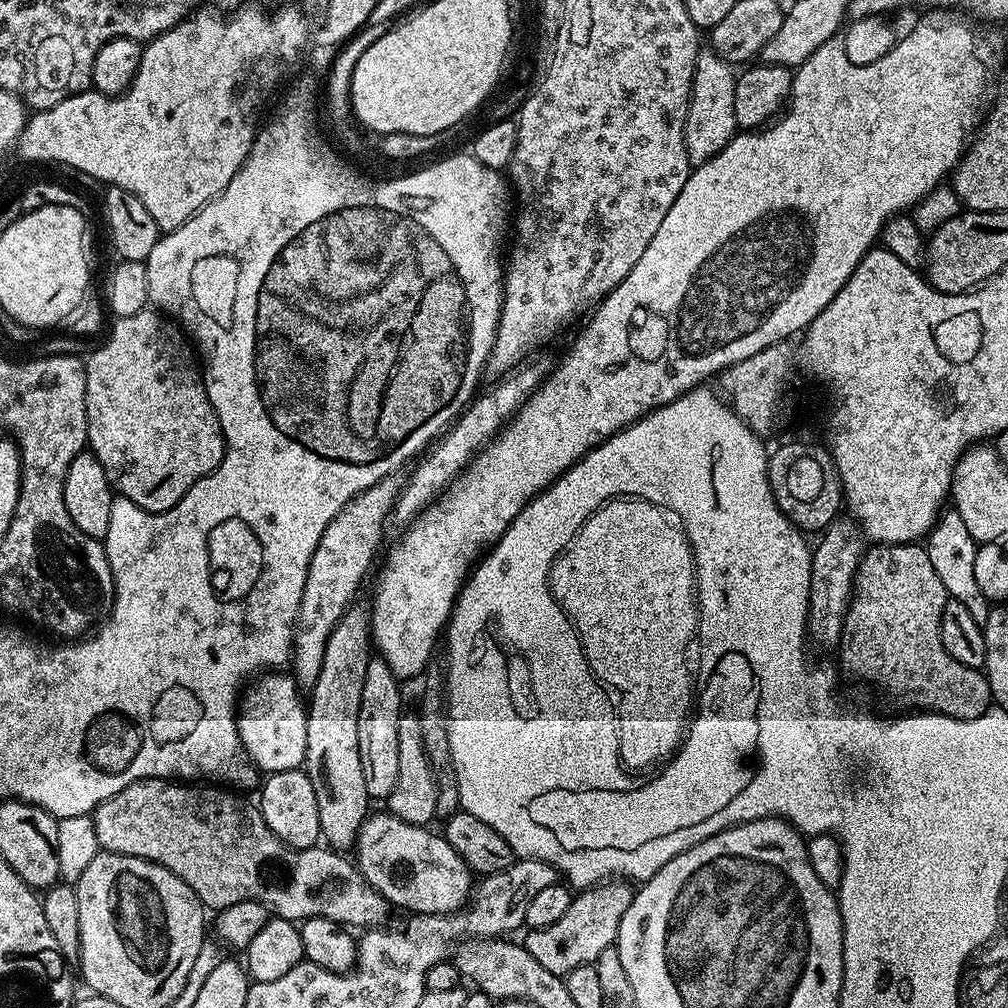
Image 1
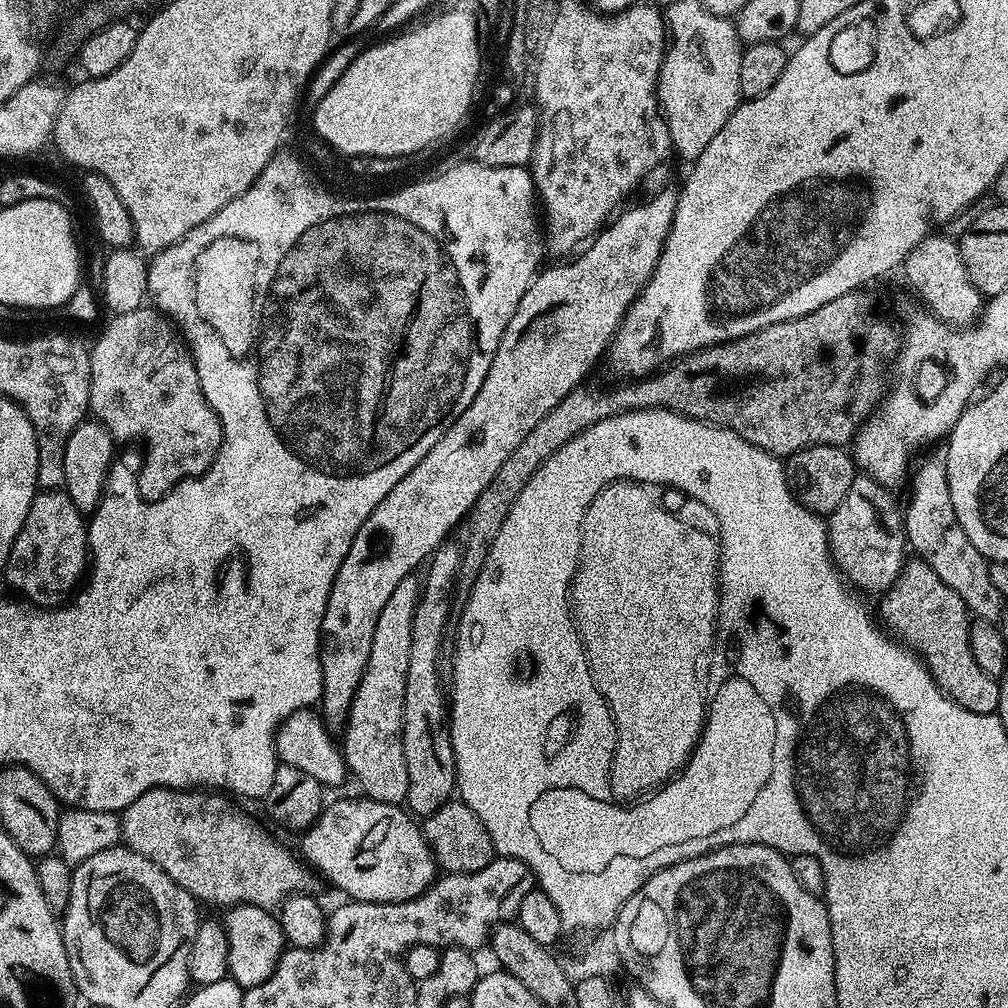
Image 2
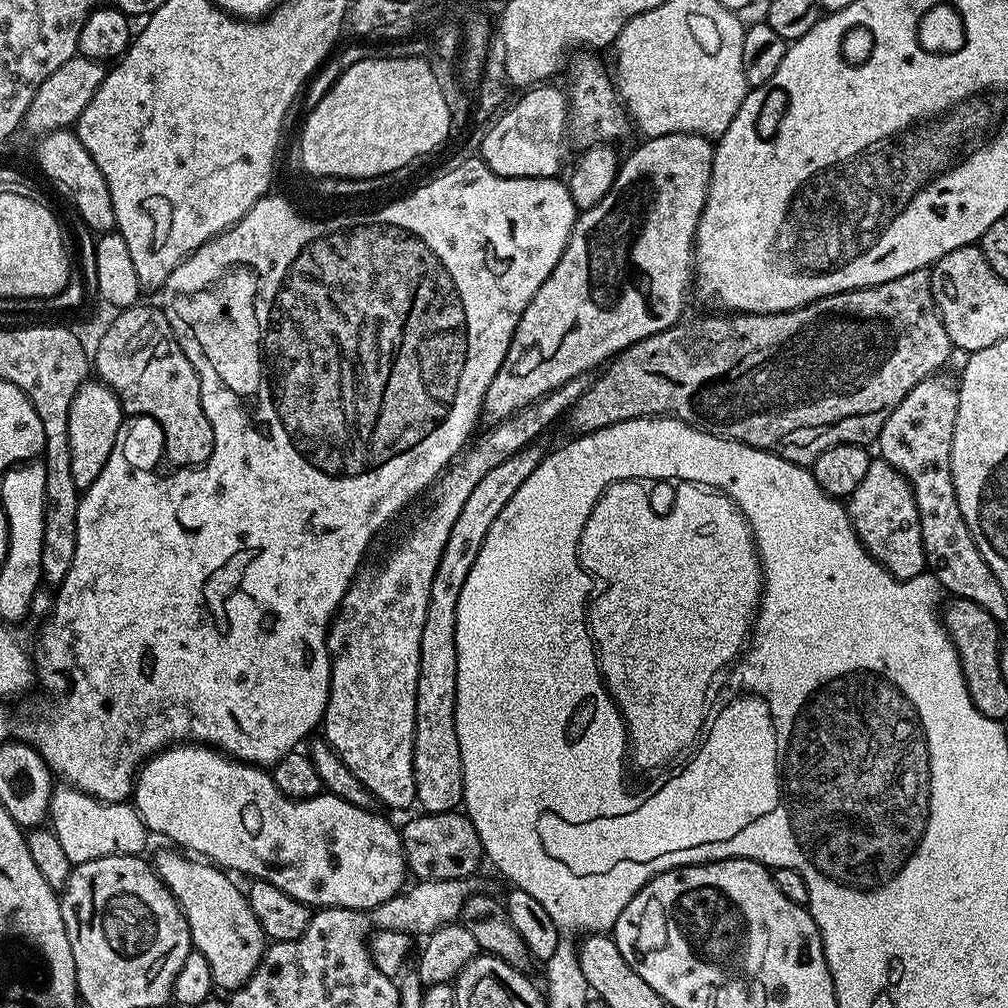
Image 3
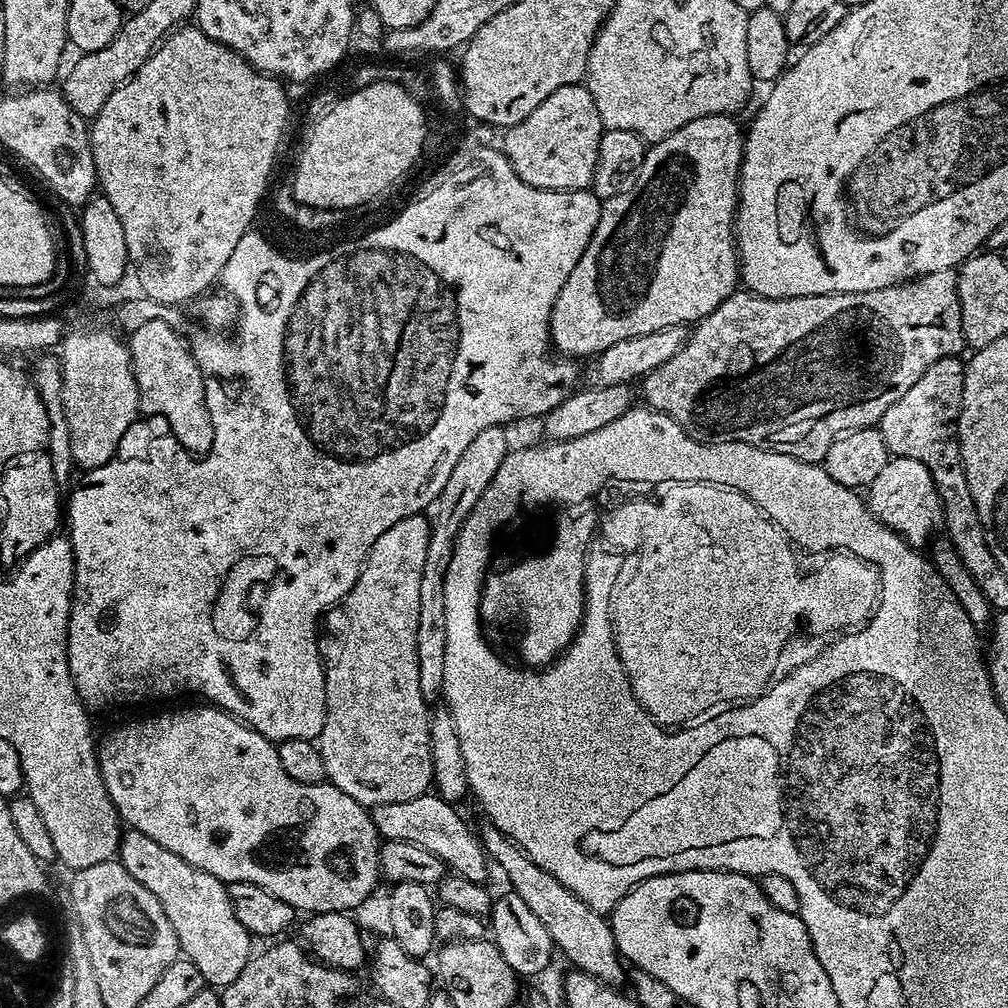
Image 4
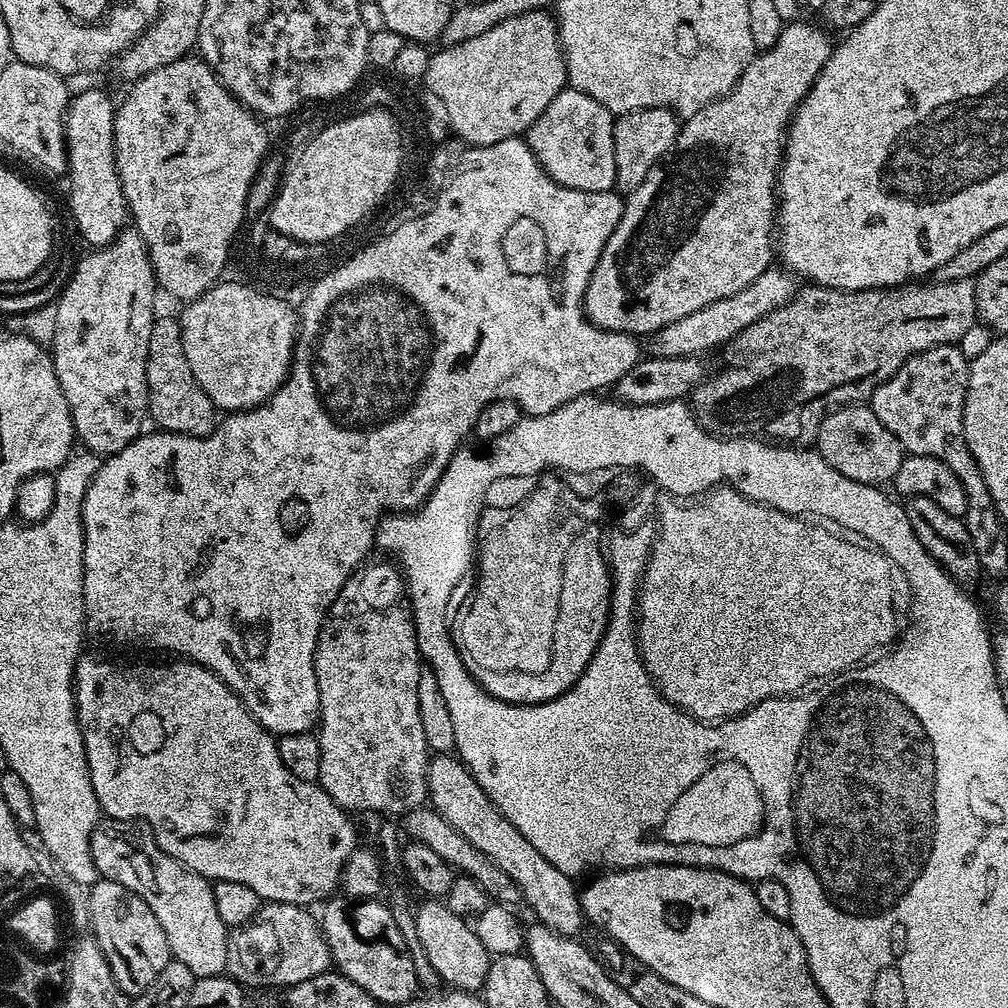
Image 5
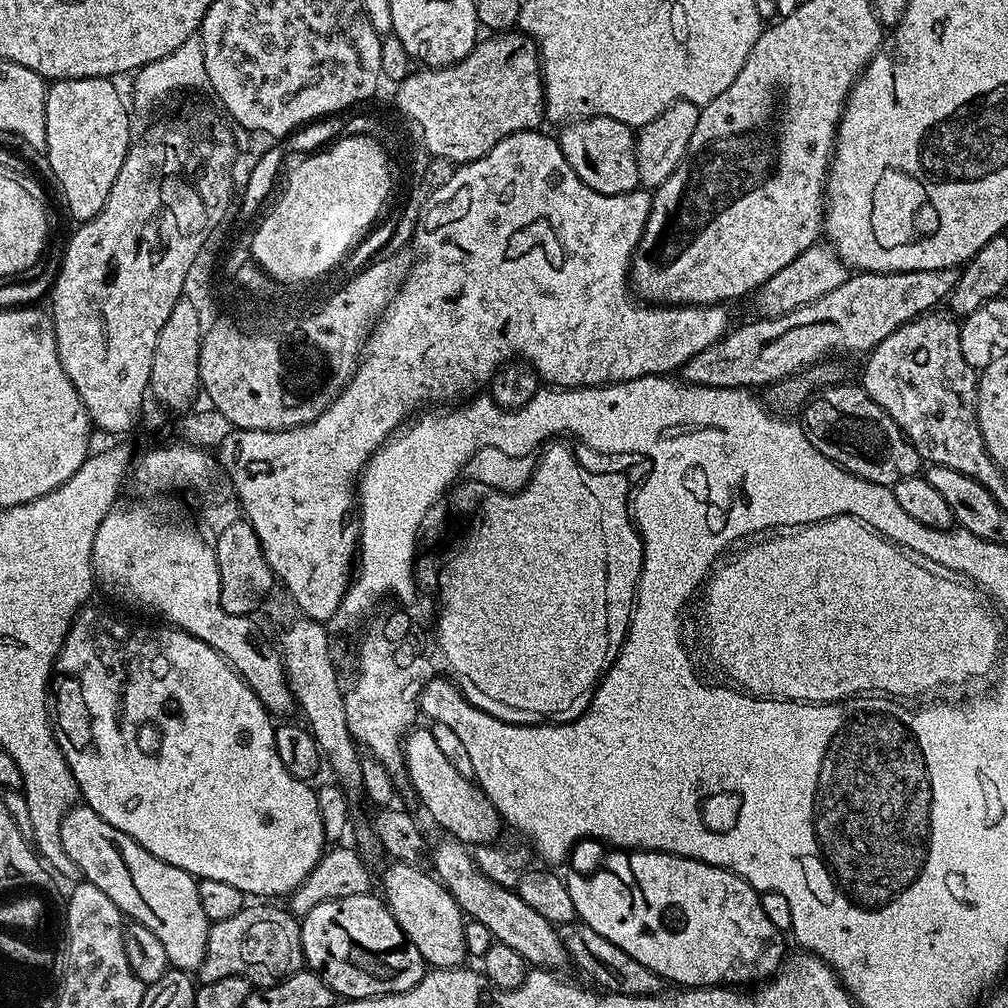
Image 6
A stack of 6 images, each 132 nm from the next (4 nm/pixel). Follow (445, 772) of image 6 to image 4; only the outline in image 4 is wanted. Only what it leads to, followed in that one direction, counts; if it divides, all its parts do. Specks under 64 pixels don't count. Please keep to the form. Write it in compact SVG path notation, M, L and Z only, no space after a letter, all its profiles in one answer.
M495 830L489 831L489 833L490 834L488 836L488 840L486 836L486 851L489 857L491 857L491 859L495 861L495 863L497 860L497 862L500 863L501 870L504 871L506 875L508 875L508 880L510 883L512 883L509 884L511 891L517 892L517 894L519 894L522 898L522 902L526 902L526 906L530 906L530 910L534 910L534 914L538 914L538 918L542 918L542 922L546 926L546 930L550 930L550 938L552 939L553 945L555 945L555 947L559 949L559 951L561 948L561 950L564 951L565 954L568 955L574 963L576 963L573 965L575 965L575 967L579 969L579 971L589 972L590 975L597 976L600 980L603 980L605 984L610 984L613 986L619 985L619 980L622 979L624 976L623 966L625 967L625 965L622 963L622 957L617 949L616 939L614 938L614 934L612 933L611 923L609 923L609 921L605 919L605 917L601 915L601 913L594 911L593 908L588 906L586 902L582 900L582 898L575 896L575 894L573 894L571 890L568 889L566 886L562 886L562 882L558 882L558 878L554 878L554 874L550 874L546 870L542 870L542 866L538 866L531 858L528 857L526 853L520 850L517 844L513 844L512 841L508 839L508 837L503 836L500 832L497 832Z

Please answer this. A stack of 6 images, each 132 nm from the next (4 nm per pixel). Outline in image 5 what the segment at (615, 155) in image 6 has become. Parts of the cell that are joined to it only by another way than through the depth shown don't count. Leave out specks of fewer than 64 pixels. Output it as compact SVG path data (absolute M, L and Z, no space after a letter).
M566 86L542 110L526 133L530 150L554 182L574 190L611 192L617 187L614 154L614 113L602 102Z

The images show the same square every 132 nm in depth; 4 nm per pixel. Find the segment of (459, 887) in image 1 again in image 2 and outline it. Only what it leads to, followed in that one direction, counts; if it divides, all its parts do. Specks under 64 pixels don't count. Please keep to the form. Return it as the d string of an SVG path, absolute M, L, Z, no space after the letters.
M367 798L359 799L336 800L333 804L331 801L321 811L318 819L309 828L303 829L299 855L309 868L319 873L323 879L325 876L338 891L345 892L348 895L345 897L353 901L397 904L417 900L438 876L438 865L424 840L421 825L403 807Z

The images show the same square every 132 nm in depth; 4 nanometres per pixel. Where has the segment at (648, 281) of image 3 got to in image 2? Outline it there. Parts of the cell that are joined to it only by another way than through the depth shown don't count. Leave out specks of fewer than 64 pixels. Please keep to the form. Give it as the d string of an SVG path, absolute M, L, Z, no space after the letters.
M675 187L660 188L653 196L637 204L629 203L587 241L579 254L563 262L552 262L556 264L537 271L536 279L526 294L522 294L522 302L518 302L518 310L514 310L514 318L510 318L502 334L502 342L498 342L494 362L490 362L490 370L478 394L474 394L474 402L458 414L450 430L446 430L442 438L426 450L426 458L422 458L422 462L418 462L418 466L414 466L414 470L410 470L410 474L406 474L406 478L402 478L402 482L398 482L398 486L394 486L394 490L378 502L370 518L362 522L362 530L358 530L354 542L350 542L346 558L342 558L342 566L332 583L320 627L322 694L318 708L329 729L343 729L348 722L348 711L358 690L358 682L362 682L366 662L370 662L370 646L374 646L374 626L378 626L378 614L382 614L382 606L386 606L398 582L413 575L417 571L415 568L420 563L421 567L433 550L453 535L455 528L457 531L474 502L478 502L478 494L490 486L490 478L494 478L502 462L514 454L522 438L526 438L526 434L530 434L530 430L534 430L534 426L538 426L538 422L542 422L542 418L546 418L546 414L550 414L550 410L558 406L566 394L585 383L587 376L584 375L599 360L601 363L625 314L640 297L658 266L658 258L674 222L677 195Z

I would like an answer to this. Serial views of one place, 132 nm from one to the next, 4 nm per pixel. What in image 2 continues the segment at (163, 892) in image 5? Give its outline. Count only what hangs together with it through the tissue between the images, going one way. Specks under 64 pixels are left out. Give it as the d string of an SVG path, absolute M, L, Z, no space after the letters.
M237 904L222 916L224 933L228 939L228 976L243 990L258 986L274 974L280 955L286 951L286 941L279 919L269 909Z

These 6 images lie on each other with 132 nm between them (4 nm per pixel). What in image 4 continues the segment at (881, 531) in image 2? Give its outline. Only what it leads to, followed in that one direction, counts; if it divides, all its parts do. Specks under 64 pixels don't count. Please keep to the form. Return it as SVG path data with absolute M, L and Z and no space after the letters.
M892 456L886 466L882 466L882 474L878 474L878 478L868 485L866 501L872 513L891 532L897 532L912 546L927 545L928 532L934 531L936 527L939 529L944 522L944 504L940 500L934 478L930 470L918 462L918 458Z

